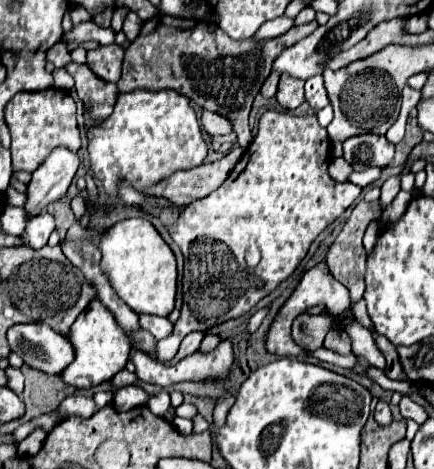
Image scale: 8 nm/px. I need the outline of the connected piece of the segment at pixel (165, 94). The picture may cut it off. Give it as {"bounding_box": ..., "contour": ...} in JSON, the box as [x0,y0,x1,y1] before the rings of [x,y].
{"bounding_box":[88,90,206,198],"contour":[[[132,90],[120,94],[108,120],[88,128],[90,168],[106,194],[119,198],[118,182],[126,180],[134,190],[144,190],[178,170],[190,170],[204,162],[206,144],[190,100],[174,90]]]}

